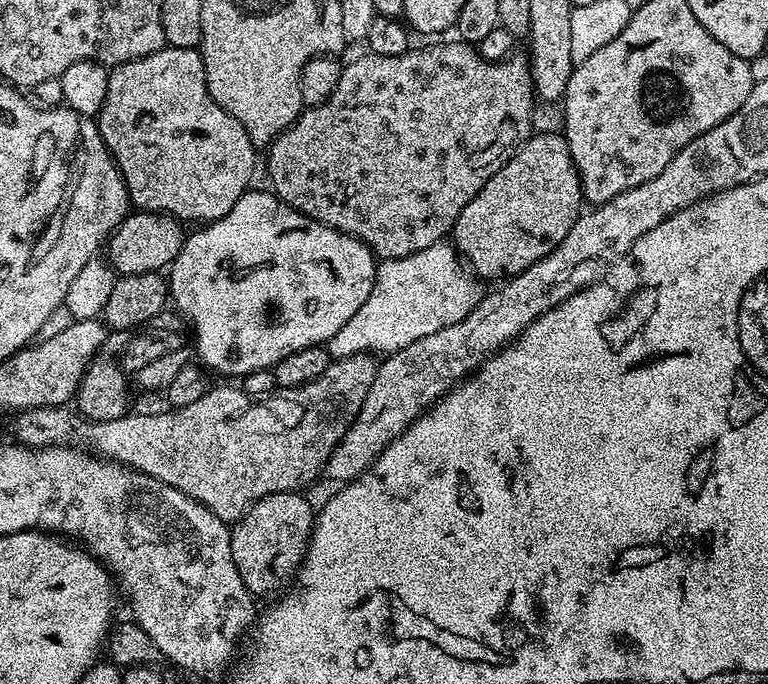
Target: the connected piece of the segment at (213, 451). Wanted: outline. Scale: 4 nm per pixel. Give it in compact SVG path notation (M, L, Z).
M375 355L351 356L332 360L324 373L302 386L277 387L269 396L250 397L240 386L212 386L208 393L198 398L198 402L185 408L152 412L149 416L129 414L117 420L82 422L81 417L68 406L27 408L13 419L16 421L12 430L20 439L17 441L30 448L87 446L97 457L158 478L158 482L166 482L206 506L220 520L235 522L252 508L255 501L279 492L303 489L303 484L310 483L316 475L319 477L323 473L330 454L354 422L358 410L362 410L362 402L366 402L366 394L370 394L370 386L374 386L377 367Z

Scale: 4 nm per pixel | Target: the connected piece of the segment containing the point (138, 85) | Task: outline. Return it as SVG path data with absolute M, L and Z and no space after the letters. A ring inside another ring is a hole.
M165 46L154 54L115 65L108 74L106 102L98 117L98 127L128 188L129 201L141 212L163 212L181 222L221 220L234 210L234 202L249 191L248 183L256 172L257 145L250 142L242 122L226 114L210 98L204 63L194 48Z

